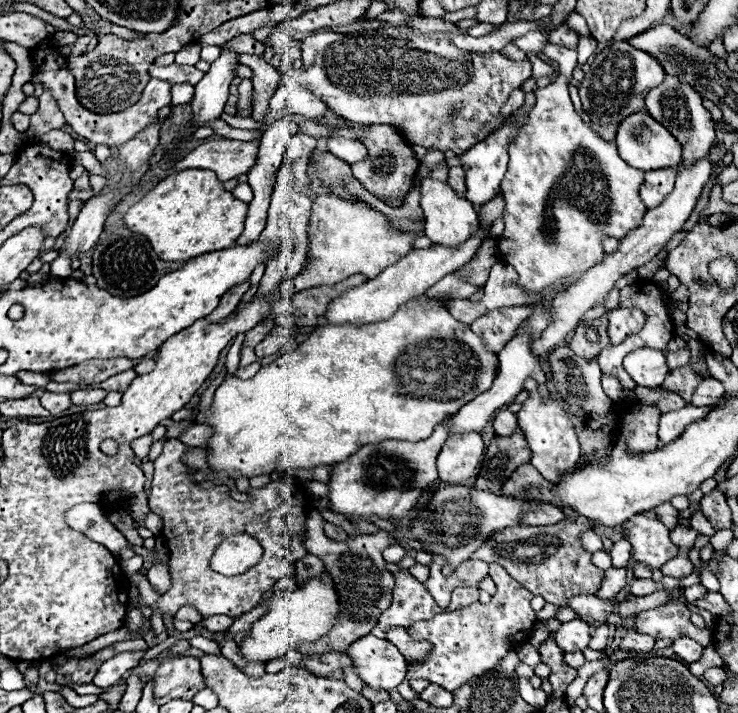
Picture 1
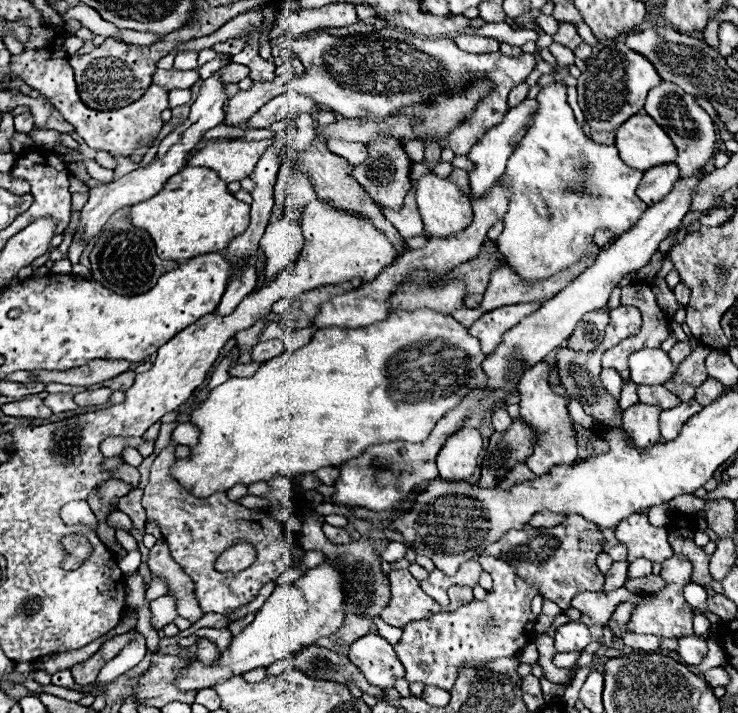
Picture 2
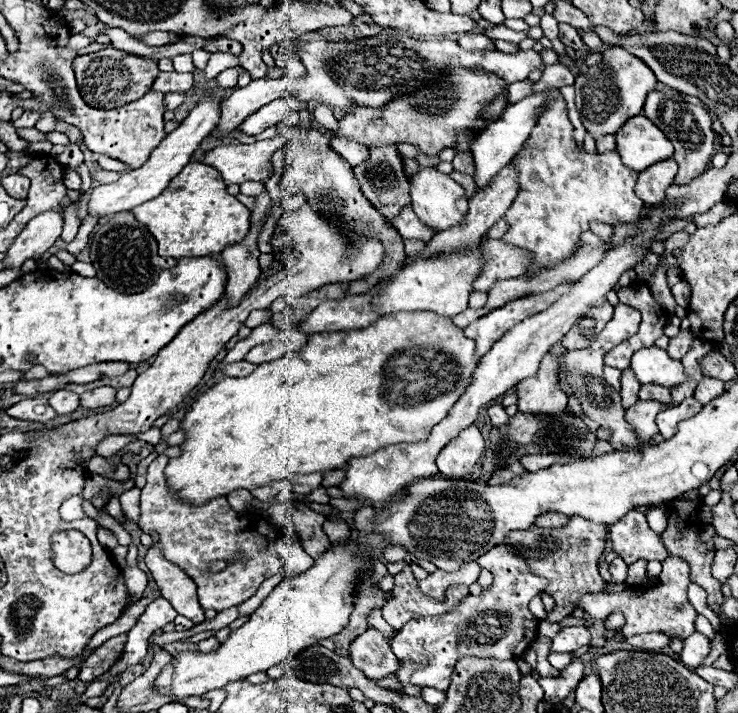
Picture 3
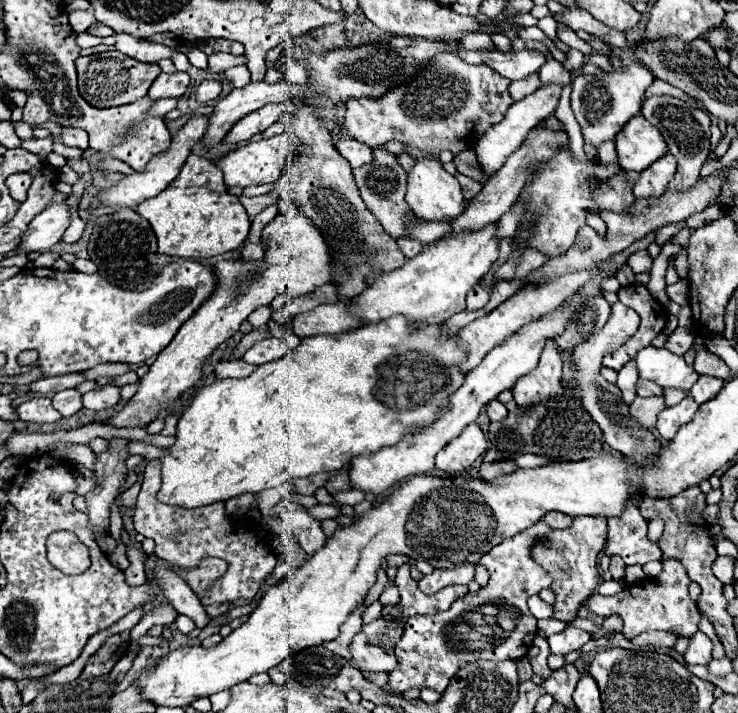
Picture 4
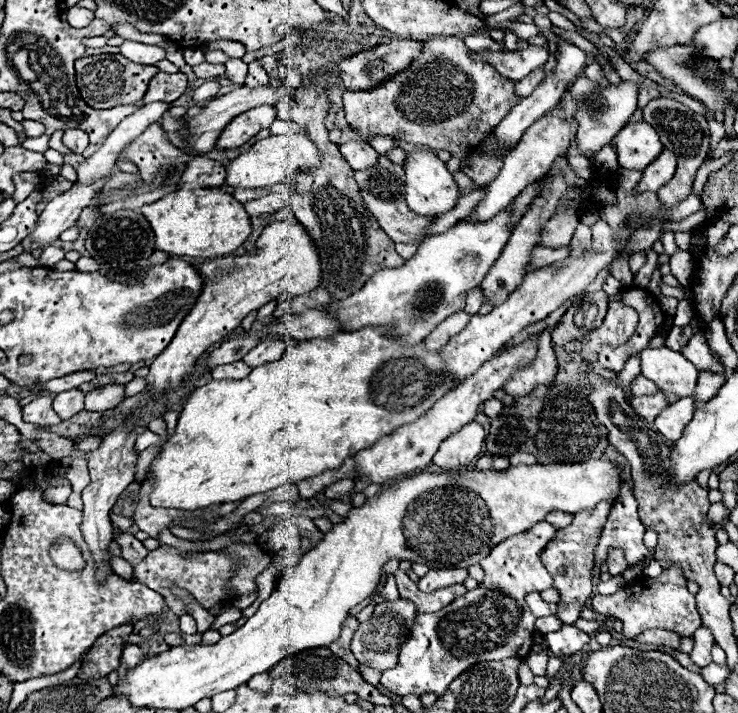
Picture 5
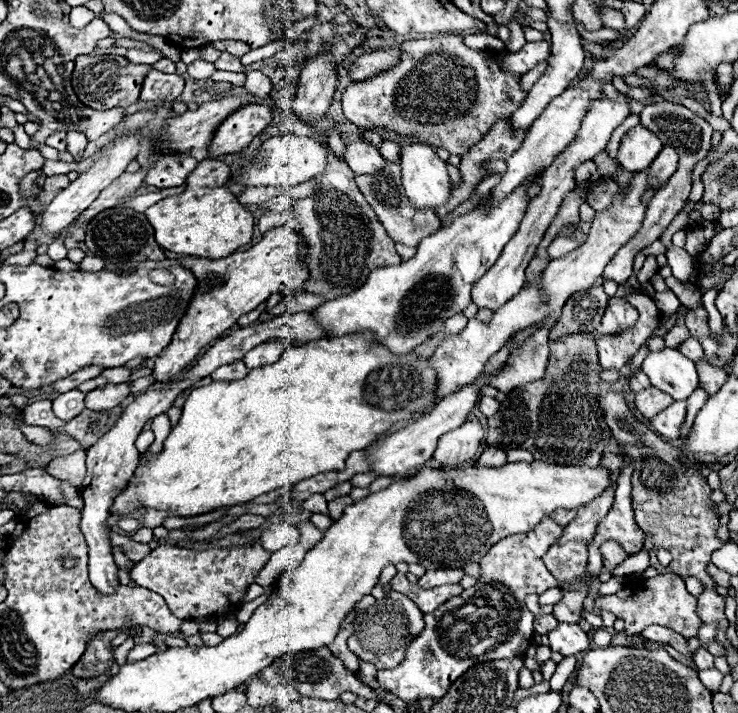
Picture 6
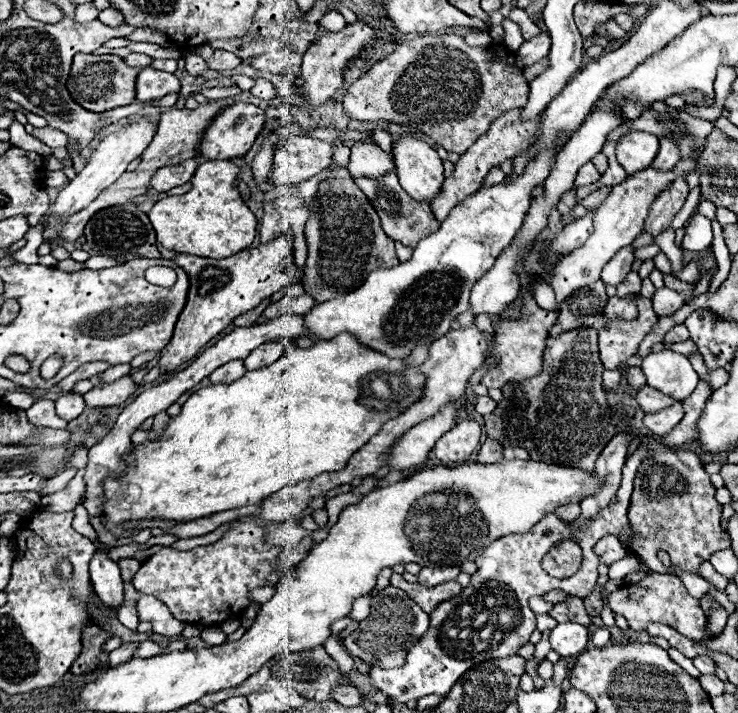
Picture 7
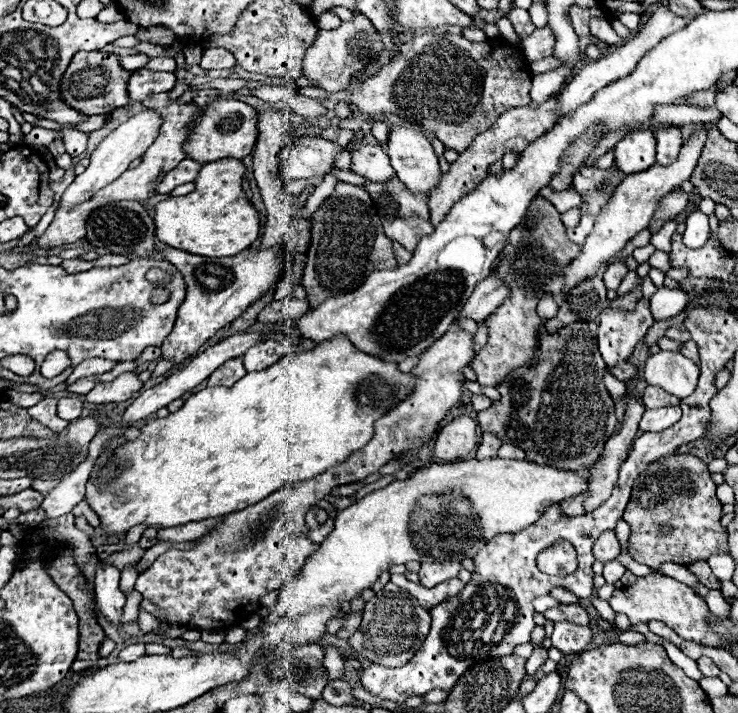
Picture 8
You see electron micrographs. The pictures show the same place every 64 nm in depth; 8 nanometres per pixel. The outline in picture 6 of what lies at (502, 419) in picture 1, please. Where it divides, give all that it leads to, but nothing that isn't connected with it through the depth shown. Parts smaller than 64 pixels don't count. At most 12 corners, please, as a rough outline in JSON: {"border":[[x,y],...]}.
{"border":[[482,396],[478,408],[484,416],[496,414],[500,402]]}

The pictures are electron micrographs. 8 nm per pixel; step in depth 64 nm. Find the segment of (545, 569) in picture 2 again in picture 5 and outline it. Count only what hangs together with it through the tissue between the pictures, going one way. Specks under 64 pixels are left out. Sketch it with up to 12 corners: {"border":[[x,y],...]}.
{"border":[[610,502],[574,514],[542,550],[574,624],[592,592],[592,562]]}

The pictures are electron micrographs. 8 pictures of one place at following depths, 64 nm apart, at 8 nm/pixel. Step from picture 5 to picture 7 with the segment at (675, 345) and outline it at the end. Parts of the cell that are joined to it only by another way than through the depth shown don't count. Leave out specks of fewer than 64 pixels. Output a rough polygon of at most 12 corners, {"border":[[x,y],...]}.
{"border":[[678,324],[666,332],[664,342],[688,340],[686,326]]}

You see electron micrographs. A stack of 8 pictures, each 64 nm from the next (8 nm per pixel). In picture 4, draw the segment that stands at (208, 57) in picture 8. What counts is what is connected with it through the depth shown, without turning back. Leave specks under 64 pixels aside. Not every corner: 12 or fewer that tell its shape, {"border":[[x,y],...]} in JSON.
{"border":[[244,64],[224,70],[234,86],[246,86],[250,72]]}

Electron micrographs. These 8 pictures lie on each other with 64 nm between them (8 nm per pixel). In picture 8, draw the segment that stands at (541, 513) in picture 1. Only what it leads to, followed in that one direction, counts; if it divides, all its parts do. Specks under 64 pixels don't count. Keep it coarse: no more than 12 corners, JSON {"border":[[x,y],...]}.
{"border":[[590,492],[560,502],[566,516],[582,516]]}

